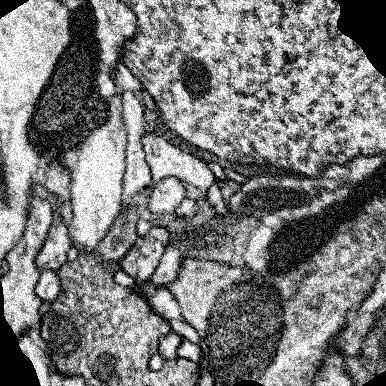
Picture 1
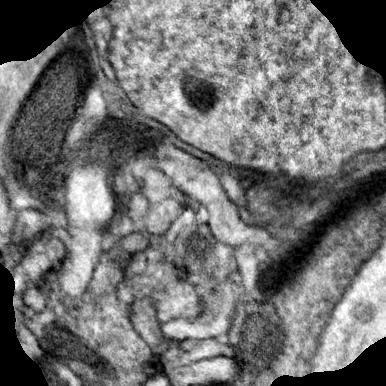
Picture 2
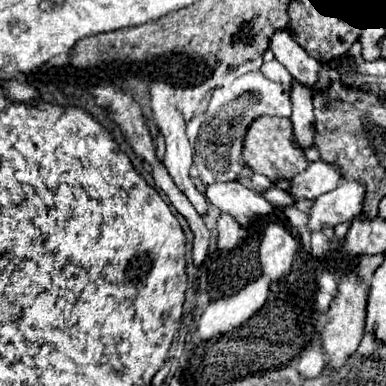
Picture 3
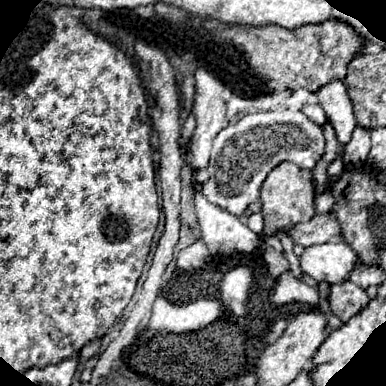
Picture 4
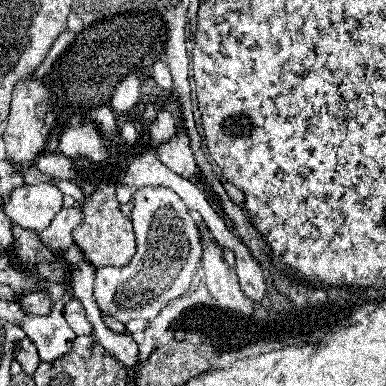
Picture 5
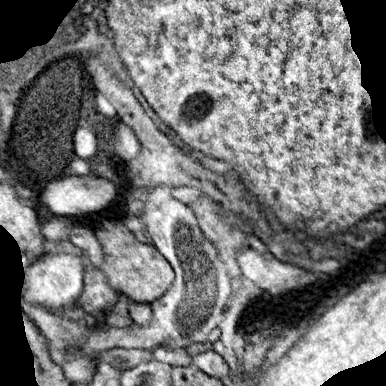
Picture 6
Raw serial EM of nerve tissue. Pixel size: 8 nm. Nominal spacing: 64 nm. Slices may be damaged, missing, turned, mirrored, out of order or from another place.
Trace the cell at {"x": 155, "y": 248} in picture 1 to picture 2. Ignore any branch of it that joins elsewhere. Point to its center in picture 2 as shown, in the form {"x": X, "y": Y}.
{"x": 137, "y": 266}

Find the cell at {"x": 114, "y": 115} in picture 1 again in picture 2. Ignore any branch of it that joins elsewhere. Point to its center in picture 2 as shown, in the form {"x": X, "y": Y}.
{"x": 90, "y": 203}

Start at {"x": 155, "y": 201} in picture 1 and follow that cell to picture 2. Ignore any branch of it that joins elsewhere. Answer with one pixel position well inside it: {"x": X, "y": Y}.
{"x": 154, "y": 182}

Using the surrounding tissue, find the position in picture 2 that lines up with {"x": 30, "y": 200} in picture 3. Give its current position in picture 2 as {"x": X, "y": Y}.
{"x": 321, "y": 80}

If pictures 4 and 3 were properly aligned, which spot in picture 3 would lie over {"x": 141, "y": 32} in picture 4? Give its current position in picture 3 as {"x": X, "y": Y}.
{"x": 78, "y": 73}

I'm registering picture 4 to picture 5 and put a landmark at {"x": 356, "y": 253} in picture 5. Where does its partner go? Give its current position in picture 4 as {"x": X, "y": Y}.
{"x": 83, "y": 59}

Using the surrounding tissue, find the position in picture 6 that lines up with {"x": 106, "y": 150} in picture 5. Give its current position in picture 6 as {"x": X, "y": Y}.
{"x": 96, "y": 195}

